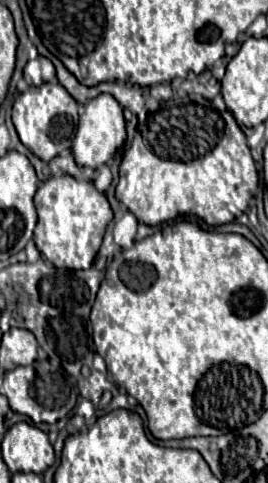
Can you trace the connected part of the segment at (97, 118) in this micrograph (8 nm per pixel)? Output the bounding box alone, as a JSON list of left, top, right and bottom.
[71,93,127,169]

